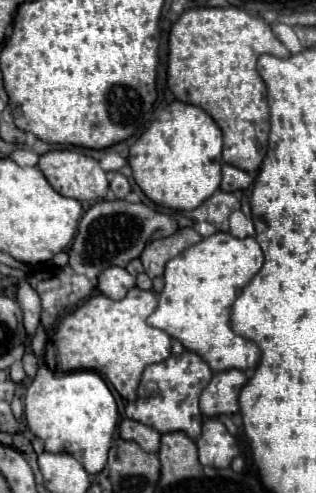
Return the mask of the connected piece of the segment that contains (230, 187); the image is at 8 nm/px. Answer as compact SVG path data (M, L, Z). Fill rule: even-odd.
M230 164L222 166L222 184L220 184L220 190L224 190L224 192L246 190L252 182L254 182L254 178L252 178L250 172L244 172L244 170L240 170L236 166L230 166Z

